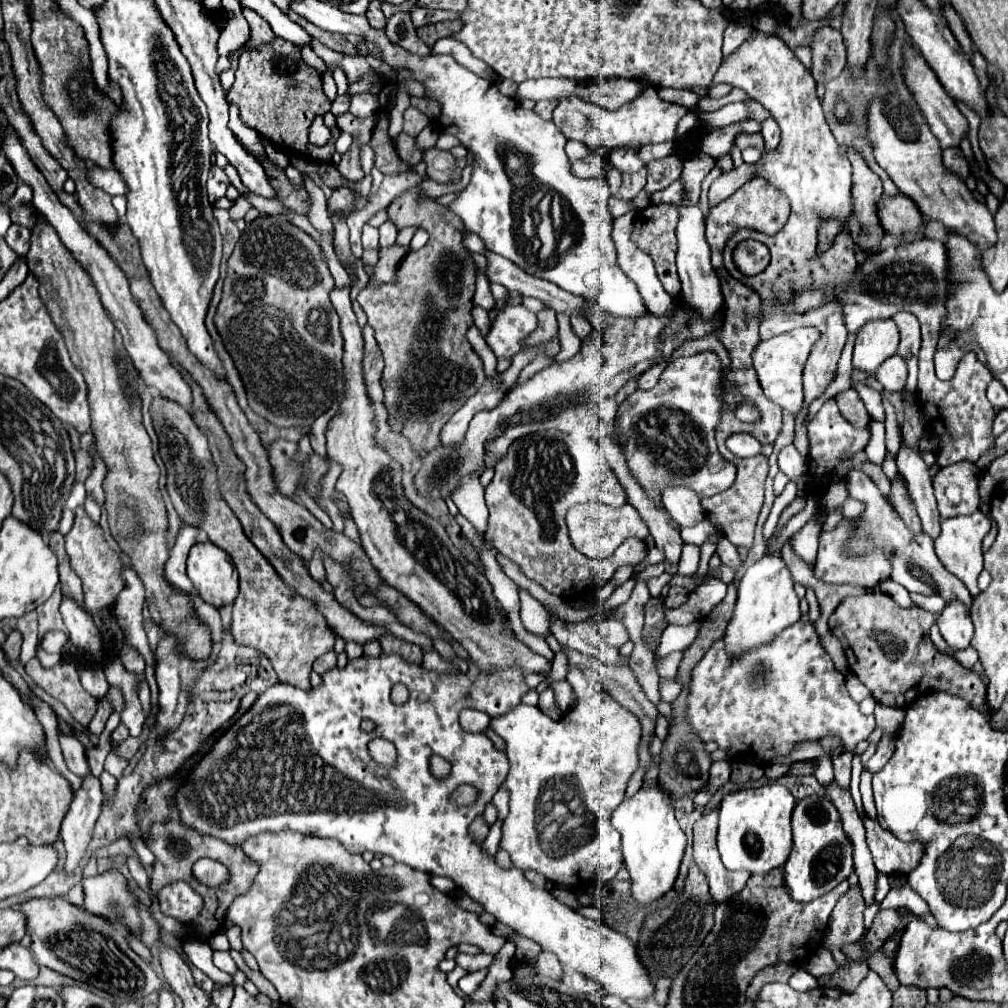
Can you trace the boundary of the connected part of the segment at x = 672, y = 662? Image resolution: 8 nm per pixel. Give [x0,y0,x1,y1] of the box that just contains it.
[656,651,682,681]

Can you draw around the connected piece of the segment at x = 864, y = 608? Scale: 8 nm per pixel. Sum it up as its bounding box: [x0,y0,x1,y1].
[830,593,990,719]

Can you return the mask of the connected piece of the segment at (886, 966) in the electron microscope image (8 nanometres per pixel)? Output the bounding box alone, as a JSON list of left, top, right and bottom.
[870,951,898,991]

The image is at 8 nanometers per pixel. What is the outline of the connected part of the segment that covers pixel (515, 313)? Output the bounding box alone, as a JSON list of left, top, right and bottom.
[486,303,536,357]

